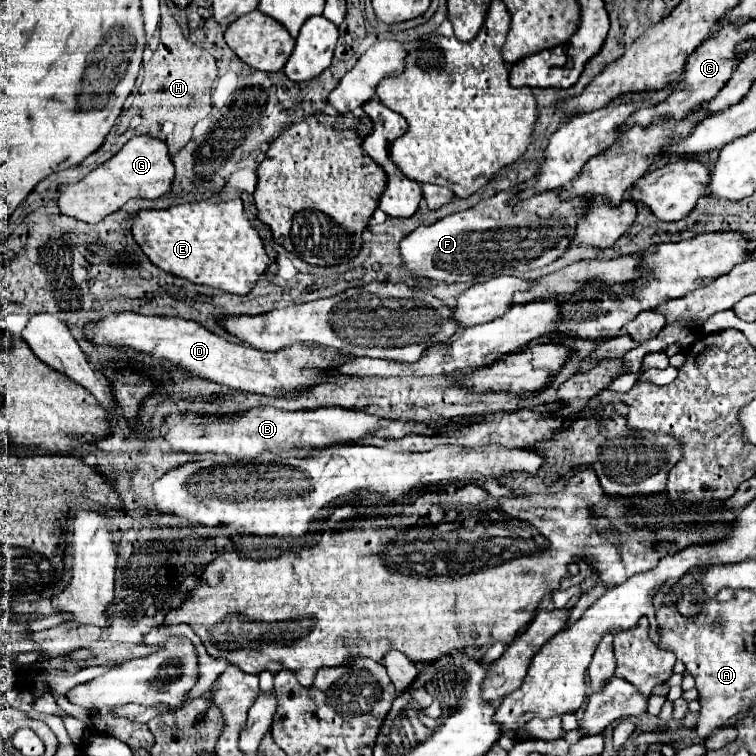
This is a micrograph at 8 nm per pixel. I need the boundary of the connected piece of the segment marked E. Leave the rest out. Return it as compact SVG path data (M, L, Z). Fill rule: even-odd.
M202 200L168 210L144 210L136 216L132 234L142 252L160 270L236 296L246 296L270 266L262 240L244 214L242 200L218 204Z

